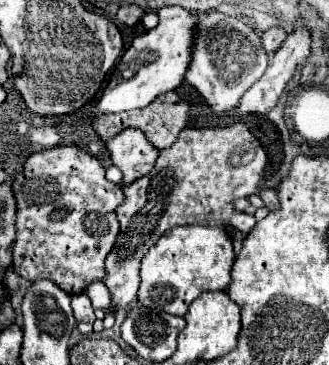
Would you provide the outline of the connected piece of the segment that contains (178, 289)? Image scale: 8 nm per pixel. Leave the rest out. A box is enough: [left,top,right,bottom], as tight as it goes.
[138,225,234,317]

